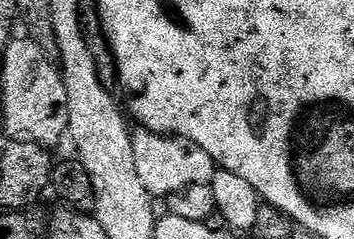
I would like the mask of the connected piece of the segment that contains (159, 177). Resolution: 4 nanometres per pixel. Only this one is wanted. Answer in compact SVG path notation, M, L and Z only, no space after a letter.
M140 128L132 135L132 147L138 176L142 176L148 193L157 199L167 199L191 189L192 186L207 186L218 173L216 161L210 156L210 152L206 152L189 138L154 134L151 130Z

